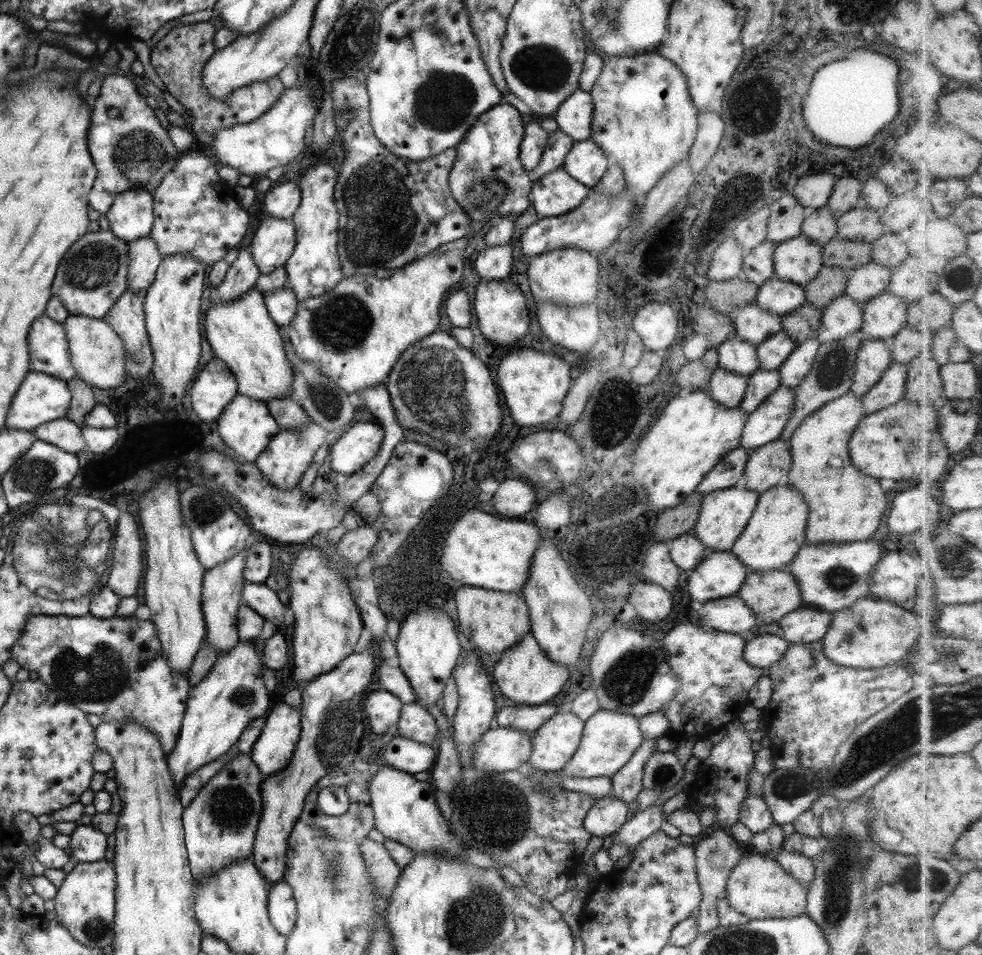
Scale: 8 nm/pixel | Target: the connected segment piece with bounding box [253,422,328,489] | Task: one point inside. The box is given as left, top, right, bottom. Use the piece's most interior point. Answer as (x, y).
(288, 454)

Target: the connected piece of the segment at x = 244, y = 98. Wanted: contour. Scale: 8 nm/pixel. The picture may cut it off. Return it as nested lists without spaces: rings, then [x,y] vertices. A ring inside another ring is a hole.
[[[211,20],[176,24],[150,50],[150,63],[153,70],[161,78],[165,90],[185,108],[186,127],[192,134],[193,140],[201,144],[209,144],[213,140],[215,130],[231,128],[235,124],[244,124],[259,118],[259,115],[271,108],[285,89],[275,76],[266,81],[241,86],[227,93],[225,99],[213,99],[205,89],[201,88],[201,68],[215,52],[213,34],[215,34],[215,27]]]

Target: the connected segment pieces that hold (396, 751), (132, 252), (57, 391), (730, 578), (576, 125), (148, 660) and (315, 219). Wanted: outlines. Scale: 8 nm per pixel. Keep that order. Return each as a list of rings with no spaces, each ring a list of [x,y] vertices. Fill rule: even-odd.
[[[393,736],[383,748],[383,762],[395,770],[414,775],[429,772],[436,759],[433,745],[421,744],[408,738]]]
[[[143,236],[128,242],[127,289],[145,292],[155,276],[160,260],[157,244],[151,240],[151,236]]]
[[[30,371],[23,378],[22,385],[14,395],[10,410],[6,415],[4,429],[27,430],[33,432],[43,422],[51,422],[57,418],[64,418],[71,401],[67,383],[64,380],[51,377],[39,371]]]
[[[729,551],[708,552],[687,577],[689,596],[704,603],[735,595],[748,572]]]
[[[581,89],[574,90],[557,107],[552,119],[558,129],[569,135],[574,141],[589,139],[591,134],[591,112],[593,103],[589,93]]]
[[[29,616],[23,633],[10,649],[10,659],[28,672],[35,670],[38,680],[47,685],[57,700],[71,703],[85,714],[97,714],[101,721],[133,721],[155,733],[166,755],[173,750],[183,718],[190,686],[186,675],[172,674],[167,666],[157,630],[147,617],[113,616],[107,619],[85,616]]]
[[[321,159],[319,162],[315,162],[311,168],[307,168],[303,172],[303,176],[296,181],[296,186],[300,189],[300,203],[291,218],[293,227],[295,227],[295,246],[283,267],[287,282],[298,301],[311,298],[311,296],[319,296],[319,294],[331,290],[343,278],[336,249],[338,214],[333,196],[336,180],[337,171]],[[315,268],[323,268],[327,273],[326,283],[323,286],[313,286],[309,281],[309,272]]]

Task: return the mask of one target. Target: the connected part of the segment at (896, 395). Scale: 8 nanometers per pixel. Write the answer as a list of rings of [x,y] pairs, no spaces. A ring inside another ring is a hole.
[[[890,361],[881,378],[860,398],[865,414],[878,412],[902,400],[905,395],[906,376],[905,364]]]

